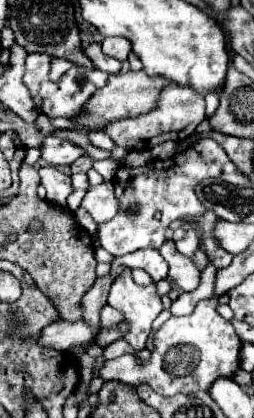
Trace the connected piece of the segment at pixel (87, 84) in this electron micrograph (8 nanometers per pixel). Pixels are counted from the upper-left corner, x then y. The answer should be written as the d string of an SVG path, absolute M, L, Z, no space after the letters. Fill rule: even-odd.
M30 53L26 57L26 73L24 73L24 85L30 89L34 105L40 105L40 111L46 113L48 117L78 117L82 115L82 109L86 101L94 95L96 87L104 87L108 81L108 75L102 73L100 69L84 69L84 67L72 67L68 73L62 75L58 83L52 83L48 79L48 65L50 57L44 53Z

